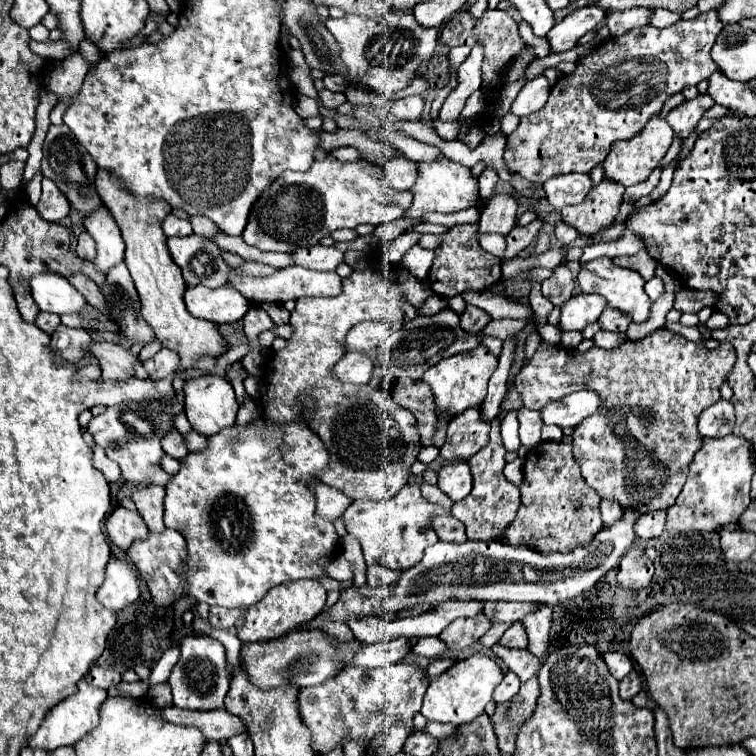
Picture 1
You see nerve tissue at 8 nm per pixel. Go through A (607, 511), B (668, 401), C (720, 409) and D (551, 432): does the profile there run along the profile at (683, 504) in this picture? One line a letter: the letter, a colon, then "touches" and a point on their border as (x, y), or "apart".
A: apart
B: touches (687, 474)
C: touches (717, 436)
D: apart

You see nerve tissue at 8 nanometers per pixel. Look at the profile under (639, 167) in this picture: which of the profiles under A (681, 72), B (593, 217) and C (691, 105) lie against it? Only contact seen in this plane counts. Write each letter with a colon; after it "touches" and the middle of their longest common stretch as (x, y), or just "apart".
A: touches (630, 137)
B: touches (615, 181)
C: touches (670, 126)

